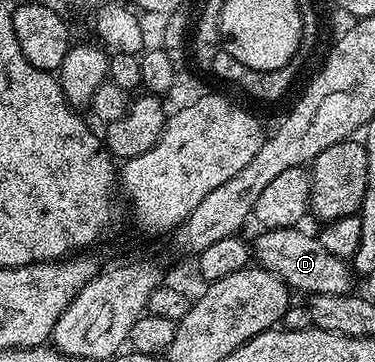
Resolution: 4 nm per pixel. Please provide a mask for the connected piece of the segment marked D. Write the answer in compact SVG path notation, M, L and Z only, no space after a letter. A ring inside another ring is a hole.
M303 228L264 229L250 245L257 266L282 278L289 290L296 289L303 295L321 293L322 295L342 295L353 292L352 266L345 258L330 255L326 247L322 247L319 236L303 233Z

